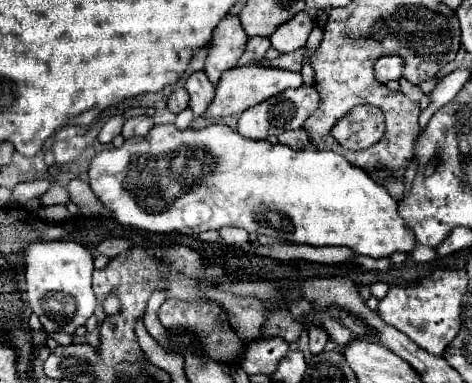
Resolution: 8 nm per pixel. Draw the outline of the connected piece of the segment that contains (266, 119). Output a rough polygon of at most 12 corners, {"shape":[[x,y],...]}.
{"shape":[[312,85],[286,89],[238,119],[248,139],[300,129],[318,107]]}

